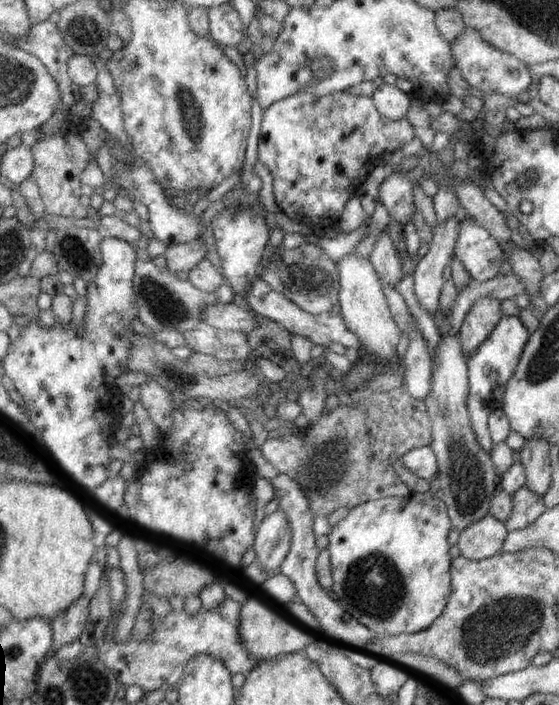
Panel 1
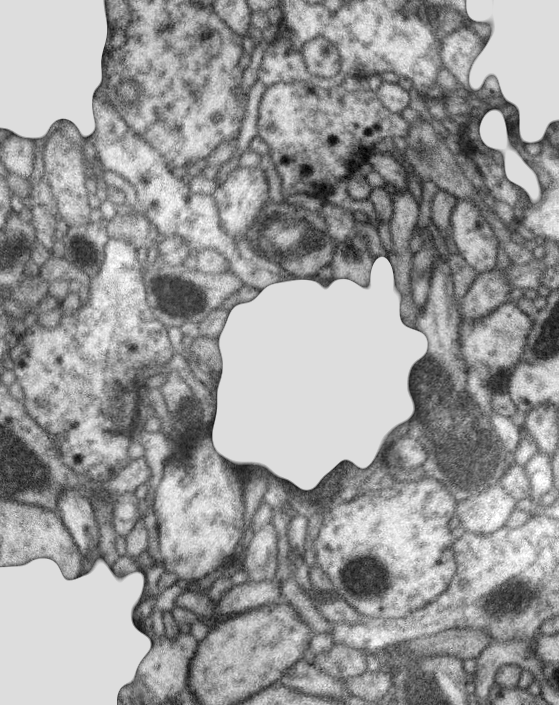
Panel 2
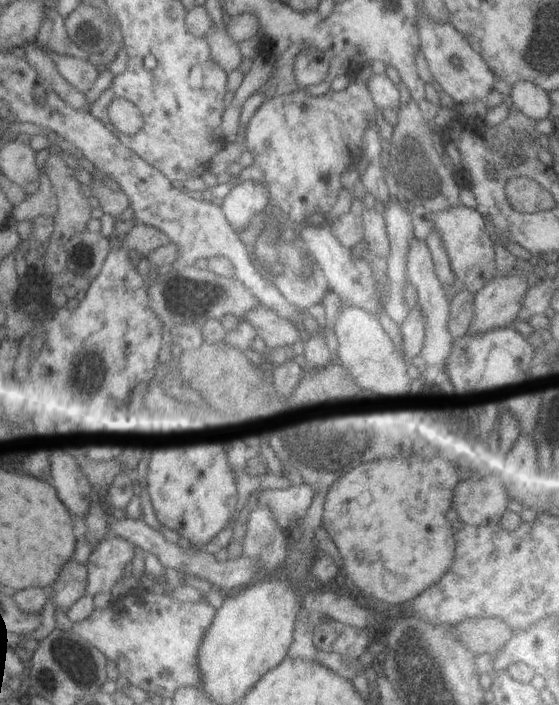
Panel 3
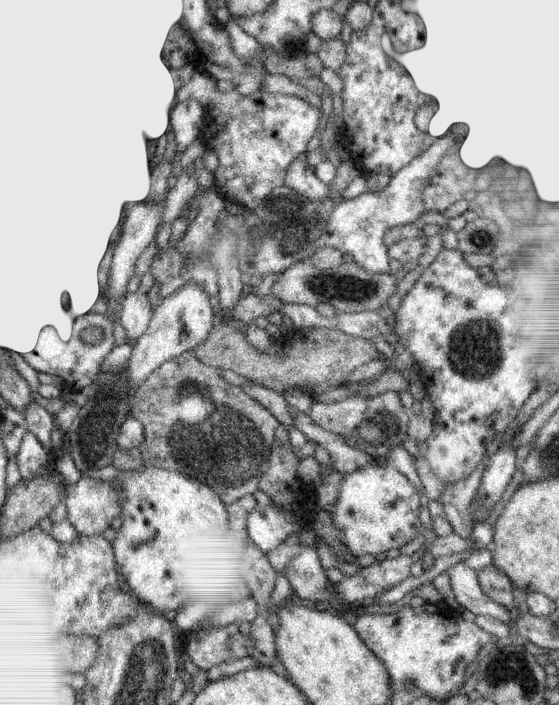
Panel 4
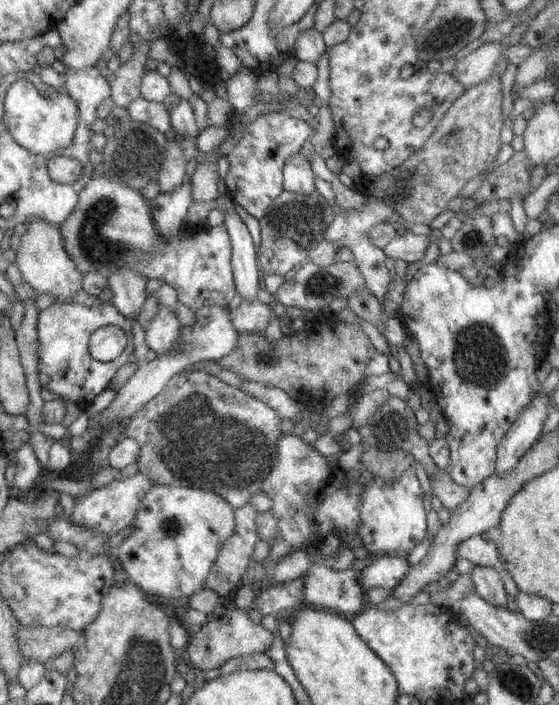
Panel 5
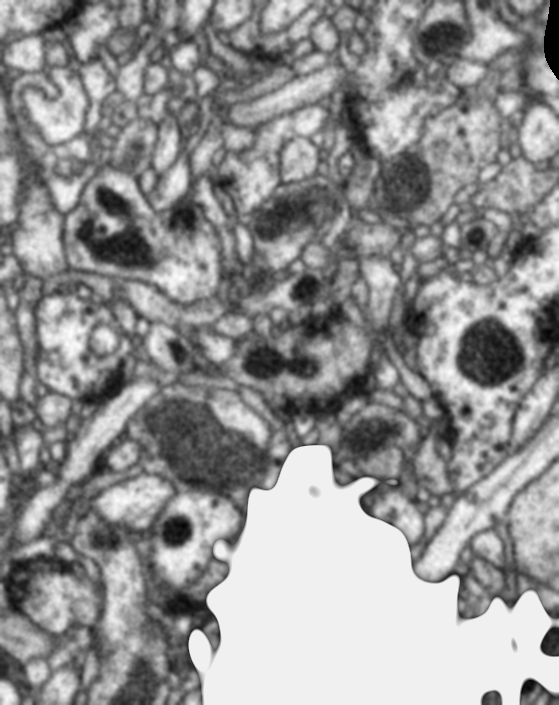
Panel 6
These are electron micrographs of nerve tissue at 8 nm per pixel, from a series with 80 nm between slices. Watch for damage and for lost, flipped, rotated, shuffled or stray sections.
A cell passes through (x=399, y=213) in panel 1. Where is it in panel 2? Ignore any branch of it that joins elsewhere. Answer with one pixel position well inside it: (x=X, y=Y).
(x=392, y=173)

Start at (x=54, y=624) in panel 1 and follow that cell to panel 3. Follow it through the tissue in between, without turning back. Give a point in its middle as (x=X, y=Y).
(x=72, y=577)

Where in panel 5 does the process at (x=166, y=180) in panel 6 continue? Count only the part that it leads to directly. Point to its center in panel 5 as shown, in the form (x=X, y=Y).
(x=169, y=210)

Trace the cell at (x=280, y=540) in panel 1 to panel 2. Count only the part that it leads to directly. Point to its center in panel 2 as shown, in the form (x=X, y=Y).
(x=259, y=558)

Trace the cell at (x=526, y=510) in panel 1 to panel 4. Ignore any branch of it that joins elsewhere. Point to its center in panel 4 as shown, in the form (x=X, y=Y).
(x=32, y=454)

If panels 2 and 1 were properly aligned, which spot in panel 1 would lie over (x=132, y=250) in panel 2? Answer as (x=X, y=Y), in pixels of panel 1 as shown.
(x=126, y=254)

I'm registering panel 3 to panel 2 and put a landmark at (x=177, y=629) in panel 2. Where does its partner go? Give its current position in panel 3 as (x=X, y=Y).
(x=195, y=600)

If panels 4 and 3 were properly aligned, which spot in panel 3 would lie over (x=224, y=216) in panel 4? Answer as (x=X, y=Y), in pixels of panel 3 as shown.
(x=326, y=240)

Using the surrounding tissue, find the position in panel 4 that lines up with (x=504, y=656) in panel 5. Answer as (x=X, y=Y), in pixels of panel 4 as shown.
(x=511, y=644)

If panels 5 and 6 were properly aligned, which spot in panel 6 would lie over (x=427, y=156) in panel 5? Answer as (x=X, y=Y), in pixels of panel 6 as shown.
(x=430, y=154)

